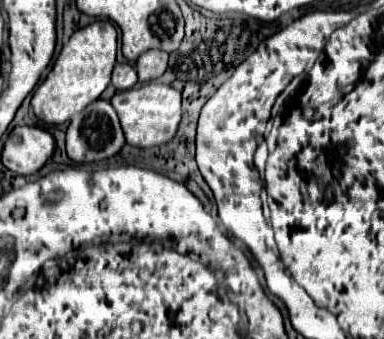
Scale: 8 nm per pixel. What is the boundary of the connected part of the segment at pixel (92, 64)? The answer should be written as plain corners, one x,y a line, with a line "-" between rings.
95,21
83,29
77,29
63,45
59,57
53,63
47,79
37,87
31,97
35,115
45,123
65,123
75,113
83,111
89,103
97,101
111,81
111,71
117,53
117,31
109,21

